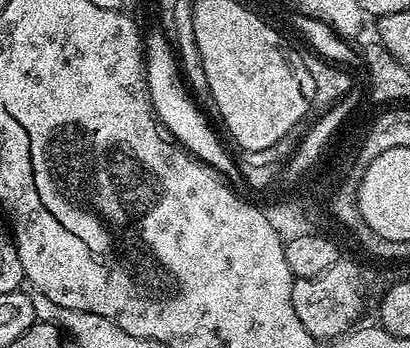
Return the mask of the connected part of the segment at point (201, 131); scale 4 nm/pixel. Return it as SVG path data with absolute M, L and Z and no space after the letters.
M154 26L150 32L146 33L143 40L145 77L154 115L161 126L174 138L174 141L190 155L196 157L206 167L212 168L214 173L223 177L228 183L235 184L238 180L238 163L225 150L220 141L220 135L210 126L204 111L190 96L186 81L181 78L175 54L166 36L168 35L163 28Z

